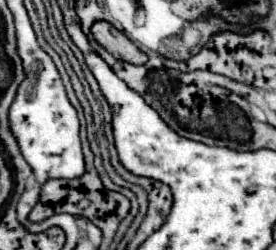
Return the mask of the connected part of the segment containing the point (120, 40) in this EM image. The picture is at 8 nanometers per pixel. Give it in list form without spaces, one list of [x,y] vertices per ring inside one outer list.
[[[98,21],[92,27],[92,33],[96,37],[96,41],[108,51],[112,53],[116,59],[132,63],[132,65],[144,65],[148,61],[148,55],[144,51],[140,51],[122,31],[118,31],[114,25],[106,23],[106,21]]]

